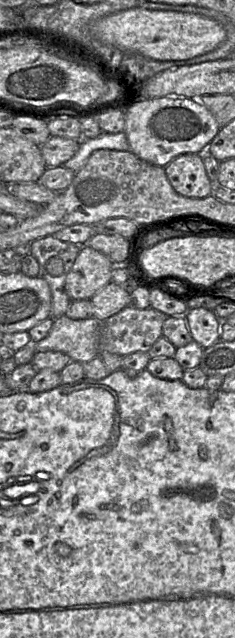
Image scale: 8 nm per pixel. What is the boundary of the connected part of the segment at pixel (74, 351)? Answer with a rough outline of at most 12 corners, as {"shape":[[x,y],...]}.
{"shape":[[55,318],[36,351],[86,363],[99,355],[100,322]]}

